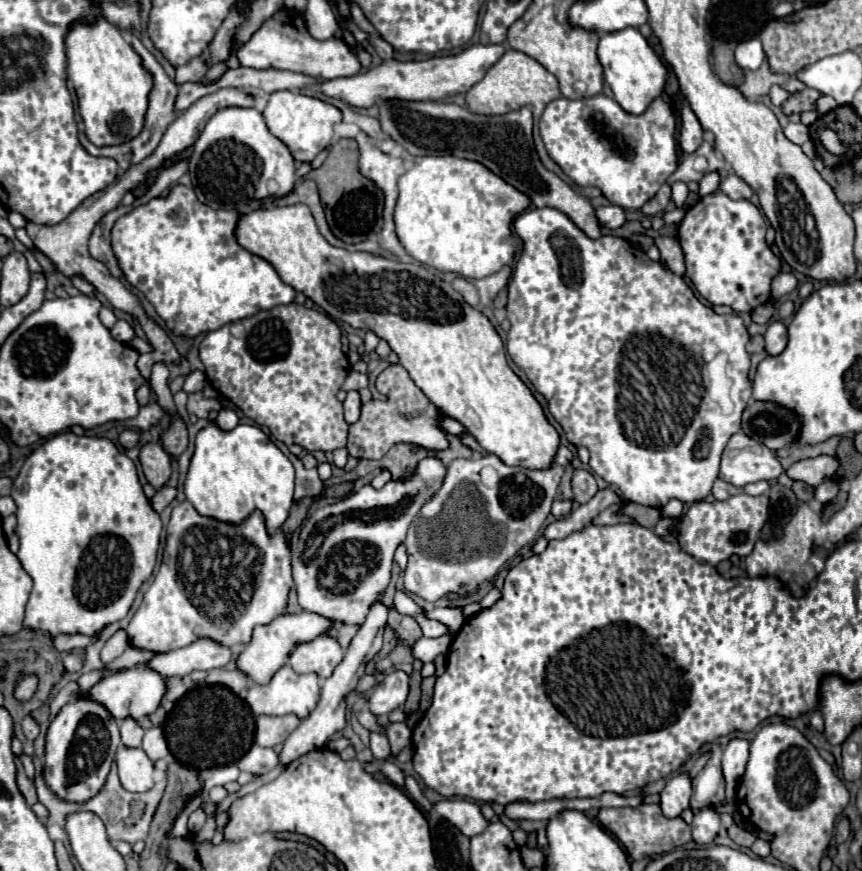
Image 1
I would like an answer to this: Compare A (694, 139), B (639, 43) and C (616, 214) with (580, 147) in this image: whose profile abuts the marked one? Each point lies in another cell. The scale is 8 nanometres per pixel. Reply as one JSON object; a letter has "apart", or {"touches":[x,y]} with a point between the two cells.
{"A":{"touches":[677,132]},"B":{"touches":[631,112]},"C":{"touches":[617,205]}}

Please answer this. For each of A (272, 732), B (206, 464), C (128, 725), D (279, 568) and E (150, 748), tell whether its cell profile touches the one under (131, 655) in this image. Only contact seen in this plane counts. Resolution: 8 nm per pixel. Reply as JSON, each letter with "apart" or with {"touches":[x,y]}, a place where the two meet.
{"A":"apart","B":"apart","C":"apart","D":{"touches":[143,648]},"E":"apart"}

